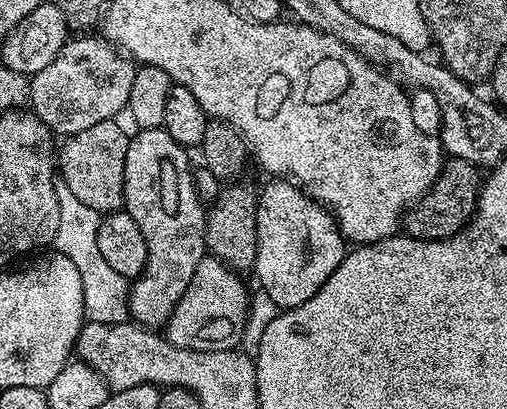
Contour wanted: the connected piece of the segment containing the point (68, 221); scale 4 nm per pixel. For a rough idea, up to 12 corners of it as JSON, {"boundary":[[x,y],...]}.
{"boundary":[[55,179],[63,252],[89,322],[130,320],[130,284],[96,246],[100,213]]}

